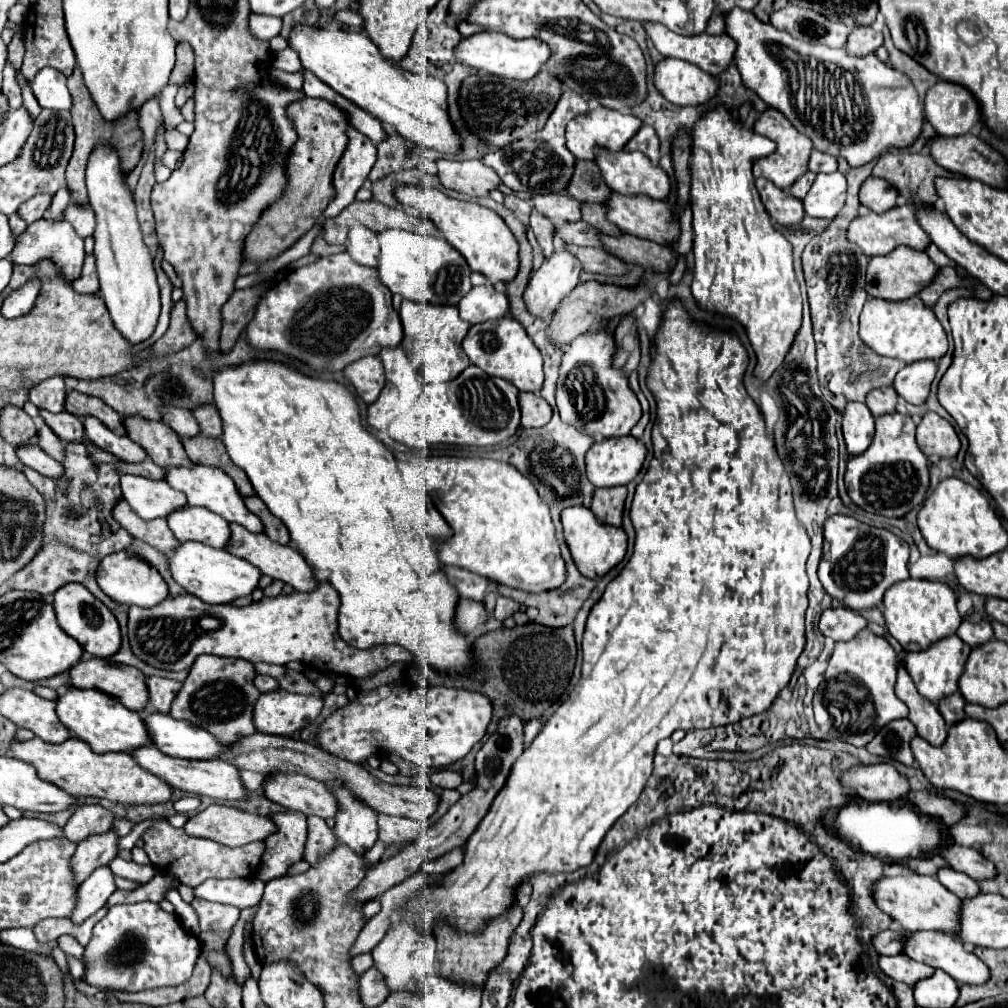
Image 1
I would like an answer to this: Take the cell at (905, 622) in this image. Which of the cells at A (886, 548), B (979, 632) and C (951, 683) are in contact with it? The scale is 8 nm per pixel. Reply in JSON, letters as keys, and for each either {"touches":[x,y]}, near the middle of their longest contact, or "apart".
{"A":{"touches":[891,586]},"B":{"touches":[958,626]},"C":{"touches":[931,645]}}

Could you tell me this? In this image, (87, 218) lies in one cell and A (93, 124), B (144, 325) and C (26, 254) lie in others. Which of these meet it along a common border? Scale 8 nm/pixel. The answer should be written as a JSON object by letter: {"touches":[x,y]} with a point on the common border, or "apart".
{"A":{"touches":[80,203]},"B":{"touches":[93,216]},"C":{"touches":[73,228]}}

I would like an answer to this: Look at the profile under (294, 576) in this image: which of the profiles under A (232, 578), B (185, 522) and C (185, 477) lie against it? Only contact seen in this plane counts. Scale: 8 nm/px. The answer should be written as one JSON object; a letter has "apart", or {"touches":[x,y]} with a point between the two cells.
{"A":{"touches":[244,559]},"B":{"touches":[229,536]},"C":{"touches":[246,528]}}

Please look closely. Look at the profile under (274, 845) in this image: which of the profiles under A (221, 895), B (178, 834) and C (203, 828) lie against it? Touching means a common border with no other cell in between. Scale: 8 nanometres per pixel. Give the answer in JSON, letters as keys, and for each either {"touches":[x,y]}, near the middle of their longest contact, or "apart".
{"A":{"touches":[259,879]},"B":{"touches":[260,858]},"C":{"touches":[272,832]}}

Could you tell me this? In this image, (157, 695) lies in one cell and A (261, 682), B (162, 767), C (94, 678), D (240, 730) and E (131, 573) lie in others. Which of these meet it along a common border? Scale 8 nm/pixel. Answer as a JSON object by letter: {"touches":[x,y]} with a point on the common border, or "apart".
{"A":"apart","B":"apart","C":{"touches":[147,689]},"D":{"touches":[174,697]},"E":"apart"}

